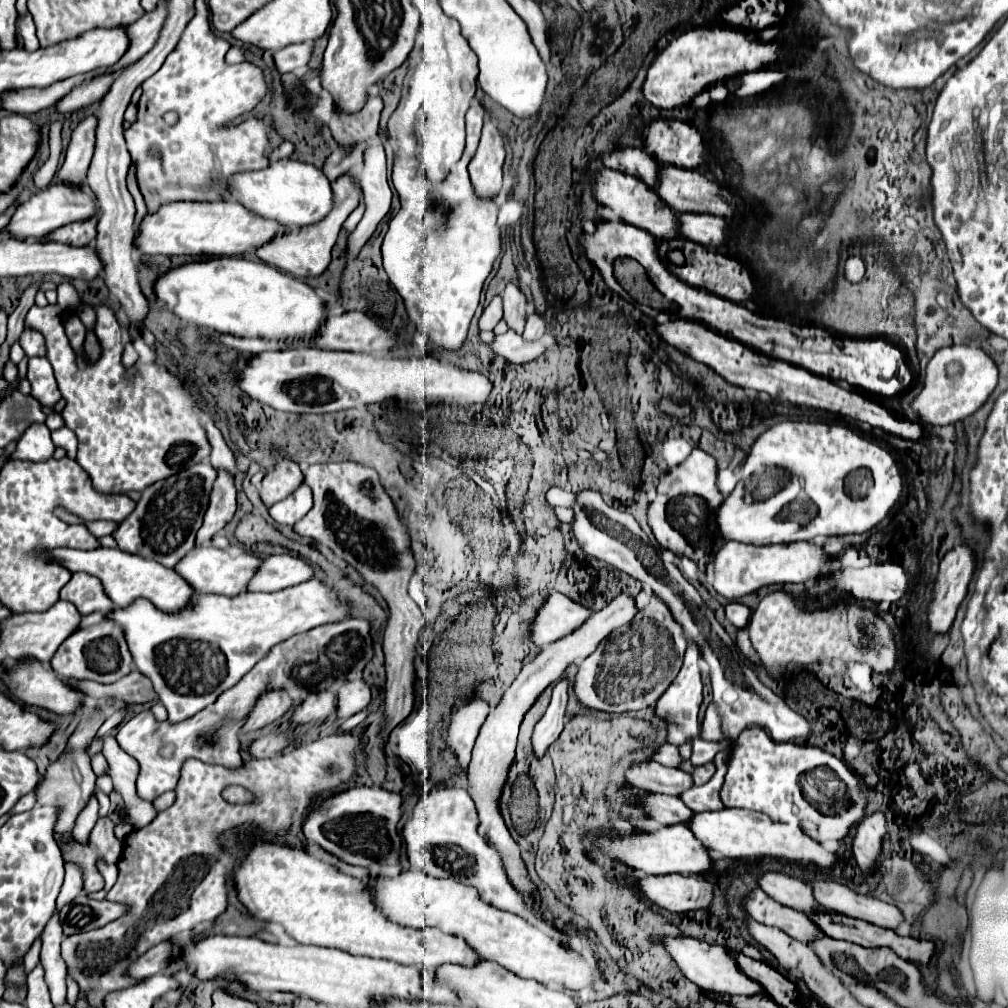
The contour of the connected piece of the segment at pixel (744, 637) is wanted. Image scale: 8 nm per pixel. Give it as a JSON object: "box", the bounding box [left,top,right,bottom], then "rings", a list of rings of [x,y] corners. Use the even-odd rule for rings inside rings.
{"box":[738,629,760,665],"rings":[[[740,629],[740,631],[738,631],[738,647],[740,647],[740,651],[742,651],[742,653],[752,661],[752,663],[760,665],[760,657],[756,655],[756,651],[754,651],[754,647],[752,647],[746,629]]]}

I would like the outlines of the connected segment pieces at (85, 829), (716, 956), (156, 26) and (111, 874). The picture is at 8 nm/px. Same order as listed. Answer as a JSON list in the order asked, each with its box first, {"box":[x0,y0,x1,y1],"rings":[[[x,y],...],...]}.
[{"box":[72,795,98,843],"rings":[[[92,795],[92,799],[88,801],[88,807],[84,807],[84,811],[80,811],[80,815],[76,819],[76,827],[72,831],[80,843],[88,841],[88,835],[90,835],[92,827],[96,825],[96,819],[98,819],[98,799],[96,799],[96,795]]]},{"box":[652,937,764,995],"rings":[[[652,937],[652,941],[660,941],[662,947],[666,949],[666,953],[676,961],[676,965],[680,965],[680,971],[686,979],[690,979],[692,983],[696,983],[698,987],[706,987],[708,991],[716,991],[716,993],[730,993],[730,995],[756,995],[756,993],[764,993],[764,989],[748,979],[734,963],[732,955],[720,947],[720,945],[708,945],[706,941],[694,939],[694,937]]]},{"box":[108,1,166,71],"rings":[[[160,1],[156,11],[152,13],[144,13],[138,21],[134,21],[132,25],[126,27],[128,31],[128,53],[120,57],[118,63],[114,63],[112,67],[108,67],[110,71],[122,71],[128,65],[132,65],[134,61],[138,61],[146,51],[150,51],[160,35],[160,29],[164,25],[166,19],[166,1]]]},{"box":[98,863,118,891],"rings":[[[98,863],[98,869],[100,869],[102,877],[104,877],[104,891],[108,891],[116,883],[118,869],[116,869],[116,865],[106,865],[106,863]]]}]

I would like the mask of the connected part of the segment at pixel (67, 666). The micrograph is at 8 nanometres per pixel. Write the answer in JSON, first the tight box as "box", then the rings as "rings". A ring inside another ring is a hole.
{"box":[52,619,132,683],"rings":[[[104,619],[98,625],[86,627],[70,635],[54,653],[52,669],[64,679],[74,677],[74,679],[92,679],[98,683],[114,683],[132,671],[132,657],[128,653],[128,645],[124,643],[122,629],[110,619]]]}

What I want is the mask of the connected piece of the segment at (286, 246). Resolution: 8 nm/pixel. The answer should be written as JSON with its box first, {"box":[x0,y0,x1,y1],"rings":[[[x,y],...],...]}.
{"box":[256,175,360,277],"rings":[[[342,175],[340,179],[336,179],[332,183],[332,193],[334,193],[334,207],[320,223],[312,223],[308,227],[288,227],[284,231],[284,235],[276,237],[276,241],[272,239],[272,241],[264,243],[264,247],[258,247],[256,255],[264,263],[268,263],[268,265],[272,265],[272,267],[276,267],[288,275],[294,275],[294,277],[322,275],[330,263],[330,251],[332,251],[332,245],[336,243],[336,237],[342,229],[342,223],[360,203],[358,201],[358,189],[354,187],[352,179],[348,179],[348,175]]]}

